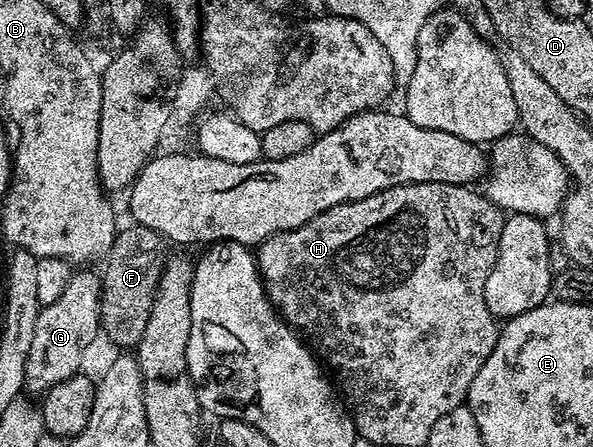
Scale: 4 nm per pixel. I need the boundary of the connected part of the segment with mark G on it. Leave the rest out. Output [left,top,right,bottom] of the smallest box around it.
[24,270,101,393]

